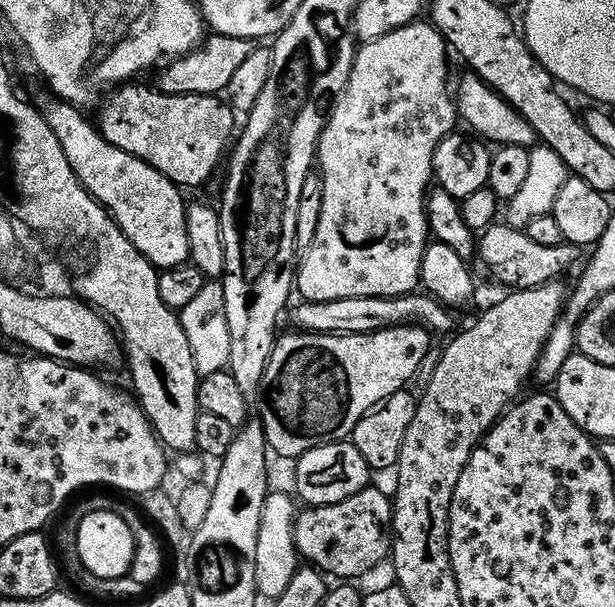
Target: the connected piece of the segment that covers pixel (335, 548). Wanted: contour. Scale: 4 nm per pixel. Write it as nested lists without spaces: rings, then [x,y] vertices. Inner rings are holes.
[[[365,487],[354,495],[329,505],[308,505],[301,508],[292,519],[292,538],[297,554],[304,557],[309,566],[315,567],[325,575],[340,577],[336,579],[356,579],[368,573],[380,560],[390,553],[390,526],[392,523],[392,502],[389,494],[380,489]]]

